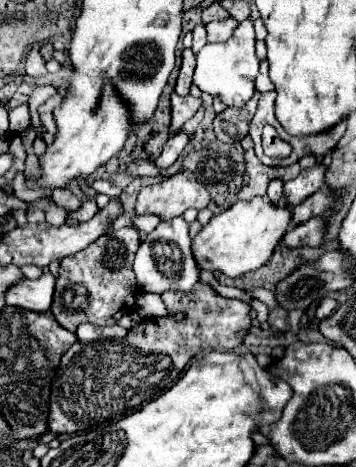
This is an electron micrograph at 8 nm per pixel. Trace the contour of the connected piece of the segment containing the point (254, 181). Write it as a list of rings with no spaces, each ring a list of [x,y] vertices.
[[[250,150],[244,152],[244,158],[246,158],[246,176],[244,176],[244,184],[240,188],[240,192],[236,194],[236,200],[250,200],[254,196],[264,196],[266,194],[266,188],[268,188],[268,182],[270,180],[292,180],[298,172],[300,172],[300,166],[298,164],[292,164],[292,166],[286,166],[286,168],[272,168],[272,166],[264,166],[258,156]]]

